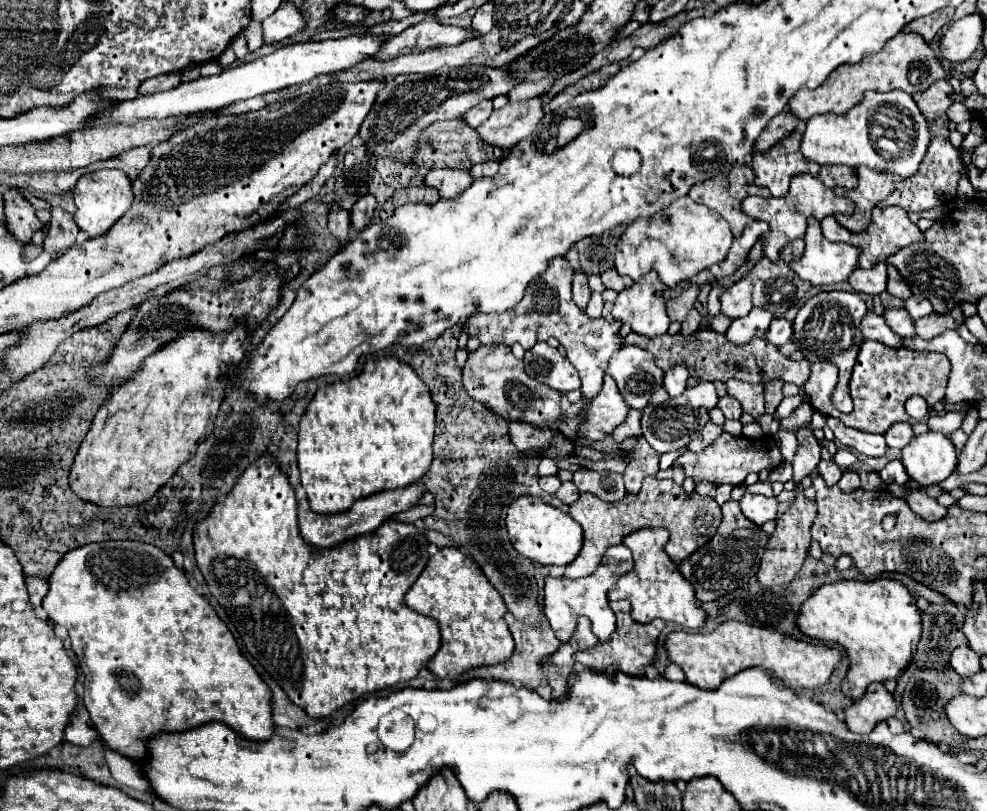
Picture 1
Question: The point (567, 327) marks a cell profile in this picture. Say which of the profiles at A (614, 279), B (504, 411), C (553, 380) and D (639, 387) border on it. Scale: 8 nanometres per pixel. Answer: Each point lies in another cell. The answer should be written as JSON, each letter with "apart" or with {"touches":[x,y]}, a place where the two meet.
{"A":"apart","B":{"touches":[496,343]},"C":{"touches":[576,369]},"D":{"touches":[610,357]}}

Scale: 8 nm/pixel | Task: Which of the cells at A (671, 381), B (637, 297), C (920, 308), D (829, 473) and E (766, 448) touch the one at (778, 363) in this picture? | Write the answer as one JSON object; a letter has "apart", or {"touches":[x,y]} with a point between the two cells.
{"A":{"touches":[678,364]},"B":{"touches":[652,336]},"C":"apart","D":"apart","E":"apart"}

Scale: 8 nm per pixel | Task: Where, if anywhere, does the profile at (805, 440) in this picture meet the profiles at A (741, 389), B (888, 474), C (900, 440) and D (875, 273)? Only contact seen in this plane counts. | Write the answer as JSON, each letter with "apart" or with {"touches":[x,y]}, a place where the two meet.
{"A":"apart","B":"apart","C":"apart","D":"apart"}

